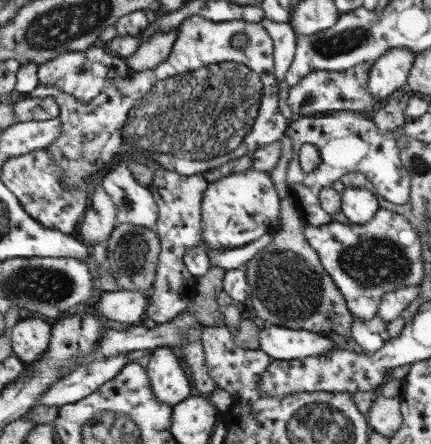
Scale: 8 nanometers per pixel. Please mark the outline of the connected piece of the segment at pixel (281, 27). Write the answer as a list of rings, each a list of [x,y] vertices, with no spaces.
[[[265,18],[261,21],[274,40],[275,74],[286,80],[287,72],[295,59],[298,46],[298,33],[289,22],[278,22]]]

